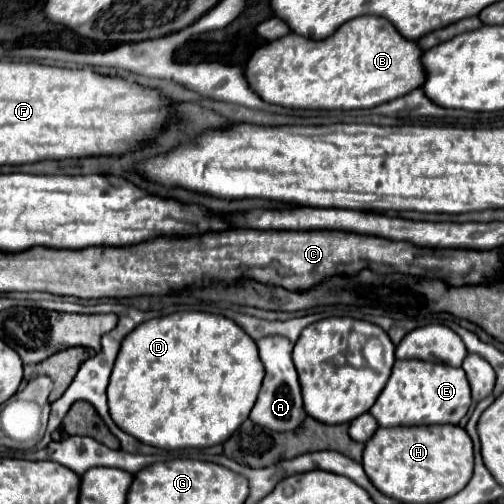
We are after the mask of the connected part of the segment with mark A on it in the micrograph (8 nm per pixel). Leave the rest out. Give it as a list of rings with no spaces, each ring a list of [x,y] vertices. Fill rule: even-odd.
[[[262,337],[256,345],[260,351],[260,359],[266,367],[266,377],[264,377],[258,401],[256,401],[254,409],[250,411],[250,419],[256,425],[262,425],[262,427],[268,427],[274,431],[292,431],[306,417],[302,393],[300,393],[300,383],[298,383],[298,373],[292,363],[294,343],[286,341],[286,337]]]

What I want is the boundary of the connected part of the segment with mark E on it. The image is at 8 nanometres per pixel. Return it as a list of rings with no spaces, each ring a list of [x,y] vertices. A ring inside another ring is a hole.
[[[396,361],[392,375],[372,405],[370,413],[380,427],[398,425],[444,425],[460,423],[470,409],[470,387],[462,367],[440,365],[430,361]]]

